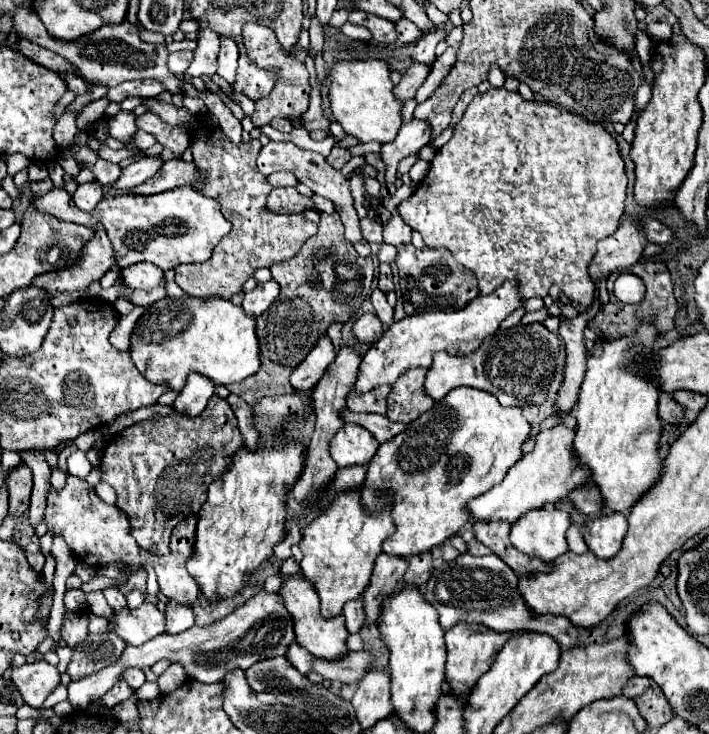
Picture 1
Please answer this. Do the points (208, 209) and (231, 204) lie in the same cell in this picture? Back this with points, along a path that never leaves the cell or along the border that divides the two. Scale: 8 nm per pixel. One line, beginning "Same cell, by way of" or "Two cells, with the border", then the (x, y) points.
Two cells, with the border (214, 249), (220, 242), (220, 239), (232, 230), (232, 223), (221, 212), (220, 204), (215, 199), (212, 199), (212, 197), (200, 193), (198, 189)

